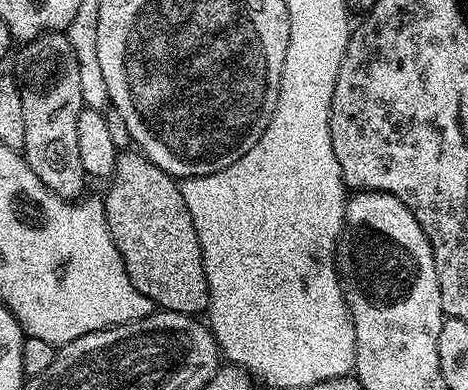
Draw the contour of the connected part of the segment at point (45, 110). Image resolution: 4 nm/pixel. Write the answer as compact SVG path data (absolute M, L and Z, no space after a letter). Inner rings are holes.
M48 31L38 39L31 39L16 52L17 71L20 80L21 100L23 101L23 133L25 134L24 157L31 173L51 189L51 193L60 199L73 201L82 194L87 182L83 169L83 161L79 161L79 133L75 133L77 114L83 110L79 93L79 61L75 57L75 49L71 49L68 34L60 31Z

